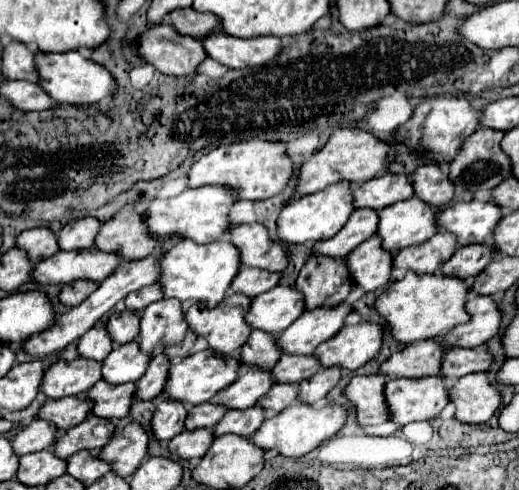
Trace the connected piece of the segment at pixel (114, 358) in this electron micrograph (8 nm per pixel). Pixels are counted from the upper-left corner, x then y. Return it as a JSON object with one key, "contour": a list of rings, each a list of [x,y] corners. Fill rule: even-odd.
{"contour":[[[136,340],[116,346],[102,366],[102,376],[110,384],[126,384],[122,380],[138,382],[140,376],[144,376],[152,356],[144,356],[140,348],[136,348]]]}

